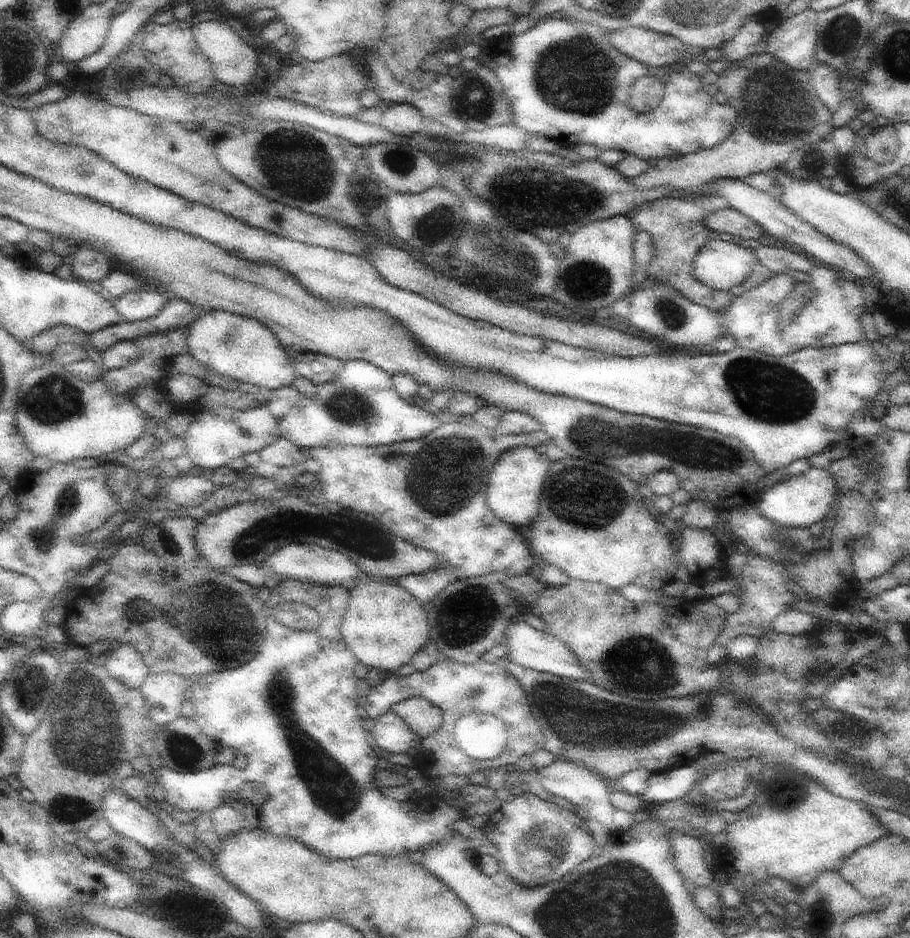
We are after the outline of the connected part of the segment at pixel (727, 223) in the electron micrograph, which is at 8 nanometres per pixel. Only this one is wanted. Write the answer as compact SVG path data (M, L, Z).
M726 207L708 215L705 223L716 232L727 232L745 239L753 238L756 243L765 241L766 231L753 218Z

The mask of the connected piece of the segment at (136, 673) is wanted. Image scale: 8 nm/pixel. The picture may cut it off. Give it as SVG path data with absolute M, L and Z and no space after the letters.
M116 645L105 666L112 677L133 689L139 689L151 673L143 656L132 645Z

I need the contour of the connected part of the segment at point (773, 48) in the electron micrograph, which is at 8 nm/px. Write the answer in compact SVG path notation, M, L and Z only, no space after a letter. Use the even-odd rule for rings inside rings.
M808 8L783 19L764 40L765 51L794 70L812 72L819 63L816 58L817 16L817 12Z

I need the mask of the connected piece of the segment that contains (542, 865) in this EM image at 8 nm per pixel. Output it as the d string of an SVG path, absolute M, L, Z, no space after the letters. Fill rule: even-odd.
M530 791L504 802L501 808L493 812L480 832L481 835L488 837L497 848L509 875L529 889L566 876L598 852L597 842L590 834L588 823L580 814L561 808L554 801L544 801Z

